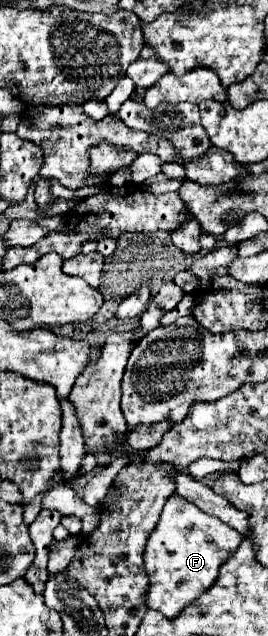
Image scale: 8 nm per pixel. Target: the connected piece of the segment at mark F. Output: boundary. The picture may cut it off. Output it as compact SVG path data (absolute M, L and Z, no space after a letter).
M172 494L164 504L162 516L144 550L144 564L150 578L148 608L162 612L166 618L180 616L186 606L216 582L220 566L234 556L240 542L242 536L220 518L210 516L182 496Z

